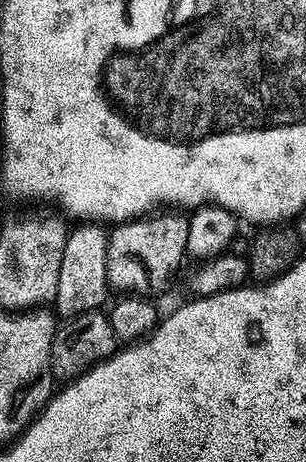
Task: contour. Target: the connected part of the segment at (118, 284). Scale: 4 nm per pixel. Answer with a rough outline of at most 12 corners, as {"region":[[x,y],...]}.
{"region":[[153,211],[108,234],[113,290],[156,295],[188,253],[188,217]]}

